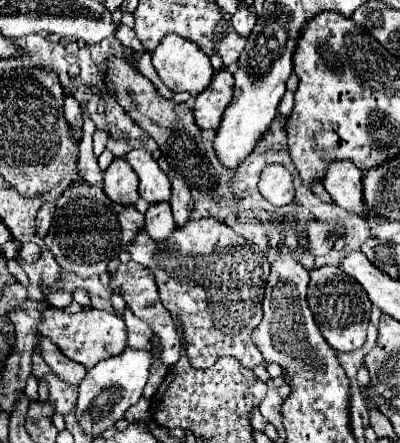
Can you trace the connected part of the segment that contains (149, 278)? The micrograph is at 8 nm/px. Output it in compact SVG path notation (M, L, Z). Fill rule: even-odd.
M129 262L129 264L121 264L117 274L111 278L111 286L115 292L119 292L127 306L139 316L143 318L151 330L159 336L161 344L163 344L163 352L161 352L161 360L165 366L171 366L177 358L179 358L179 350L181 350L181 338L175 334L175 326L173 326L173 320L171 320L171 314L169 310L165 310L163 302L161 302L161 296L159 296L159 288L157 288L157 282L155 282L155 276L149 268L137 264L137 262Z

